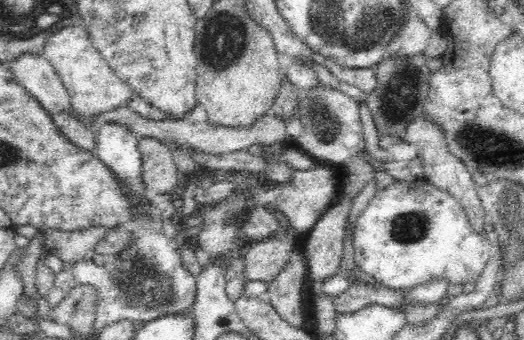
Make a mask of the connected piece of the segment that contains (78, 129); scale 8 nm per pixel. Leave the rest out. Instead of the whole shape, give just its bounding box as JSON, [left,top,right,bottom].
[52,112,97,152]

